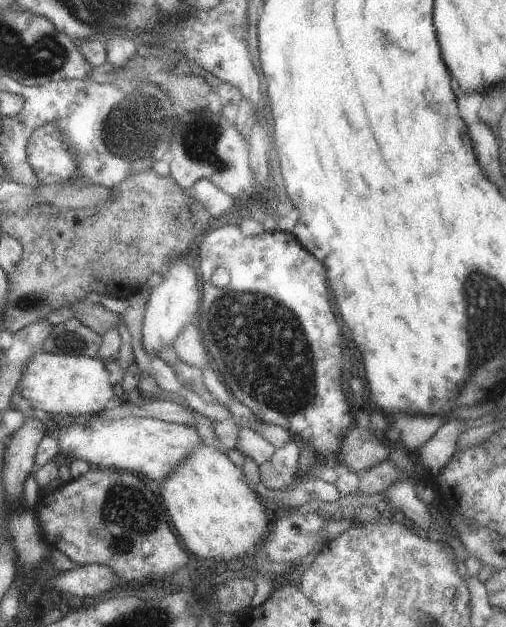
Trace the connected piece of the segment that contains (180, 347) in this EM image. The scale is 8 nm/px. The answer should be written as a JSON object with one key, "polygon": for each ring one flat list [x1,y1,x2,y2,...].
{"polygon":[[196,322,189,323,182,328,172,347,175,356,186,365,199,369,212,366,207,351,202,345,202,336]]}

